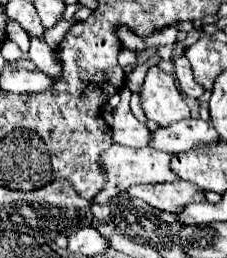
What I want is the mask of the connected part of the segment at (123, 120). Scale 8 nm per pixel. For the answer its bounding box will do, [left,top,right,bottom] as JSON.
[111,89,151,148]

